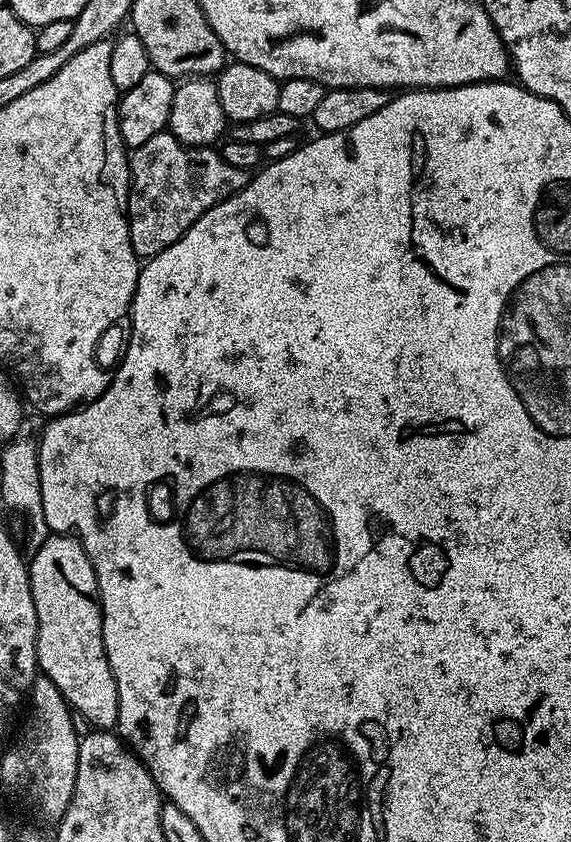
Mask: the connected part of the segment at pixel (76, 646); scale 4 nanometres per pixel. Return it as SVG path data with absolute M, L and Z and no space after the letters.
M49 535L40 548L31 553L28 564L30 590L34 598L34 610L38 614L38 634L36 635L36 662L39 671L66 698L68 707L81 721L82 719L96 730L112 730L118 725L118 686L106 658L104 639L102 638L102 610L100 609L100 591L94 574L94 566L74 536Z

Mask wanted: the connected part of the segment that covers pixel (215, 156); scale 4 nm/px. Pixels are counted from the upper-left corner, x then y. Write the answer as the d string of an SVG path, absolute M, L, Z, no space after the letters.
M165 130L154 134L150 142L142 142L142 146L131 149L130 152L130 183L128 186L128 229L130 242L137 256L151 258L156 256L166 246L178 242L194 226L196 219L206 210L226 196L232 196L238 190L248 185L250 172L247 168L230 166L220 157L215 147L189 148L187 144L174 138L171 132Z

